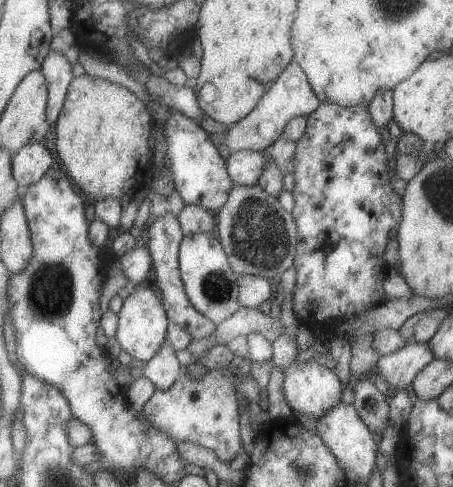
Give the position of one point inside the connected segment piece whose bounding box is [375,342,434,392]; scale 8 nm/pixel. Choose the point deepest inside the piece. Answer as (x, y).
(399, 369)

